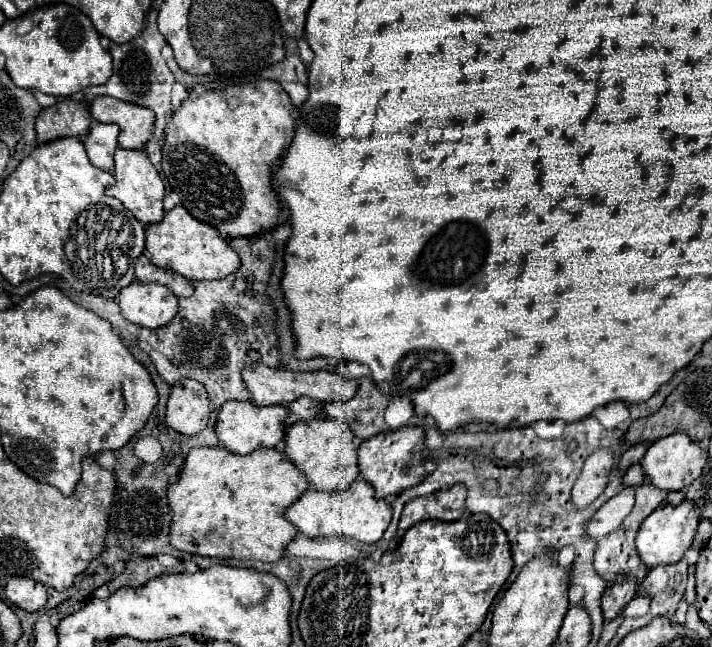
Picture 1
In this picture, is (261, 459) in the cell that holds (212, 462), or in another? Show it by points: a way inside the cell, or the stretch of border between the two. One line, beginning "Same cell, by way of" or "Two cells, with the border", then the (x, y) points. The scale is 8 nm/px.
Same cell, by way of (221, 471)

